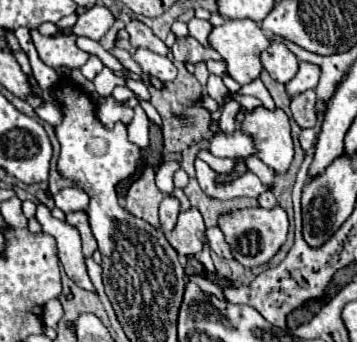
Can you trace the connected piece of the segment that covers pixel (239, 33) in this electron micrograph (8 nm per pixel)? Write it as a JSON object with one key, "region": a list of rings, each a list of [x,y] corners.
{"region":[[[226,19],[224,25],[212,29],[210,45],[226,61],[230,77],[244,85],[260,77],[260,53],[270,45],[270,39],[256,21]]]}

